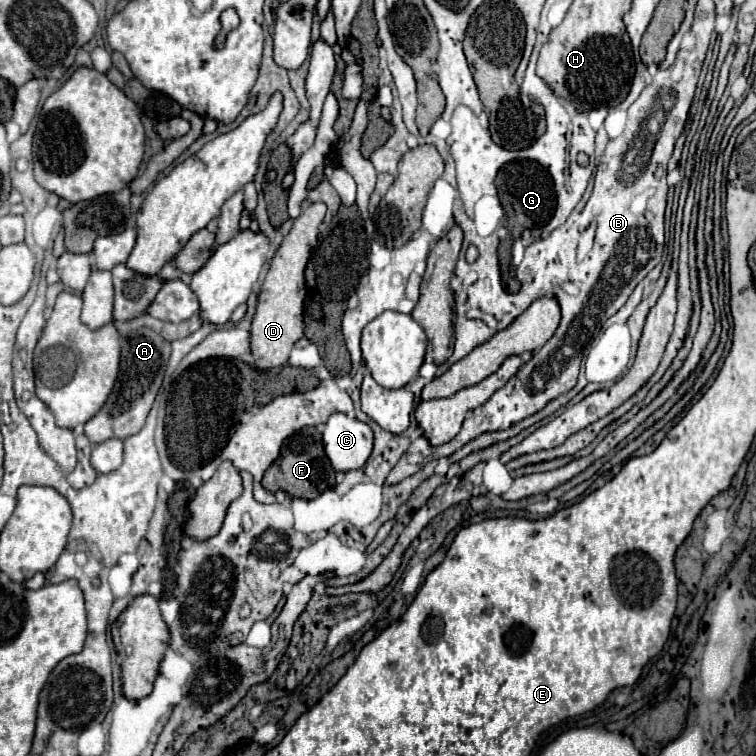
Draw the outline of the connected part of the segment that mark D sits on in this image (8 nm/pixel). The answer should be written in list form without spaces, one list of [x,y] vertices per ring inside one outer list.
[[[314,203],[306,207],[294,221],[292,231],[282,239],[274,257],[270,259],[268,271],[260,283],[258,303],[250,327],[250,349],[256,369],[270,371],[286,365],[292,345],[304,337],[304,321],[302,321],[302,307],[306,297],[304,269],[310,257],[310,249],[318,239],[318,225],[322,223],[324,213],[326,213],[324,203]]]

